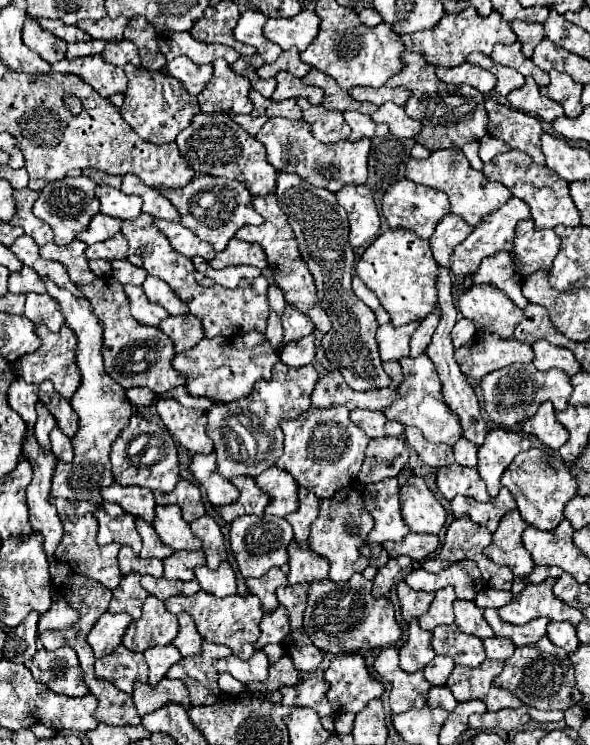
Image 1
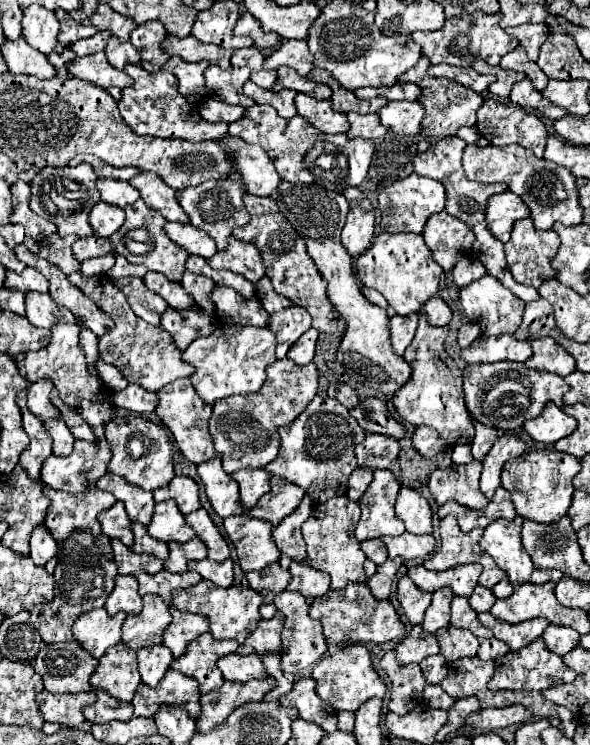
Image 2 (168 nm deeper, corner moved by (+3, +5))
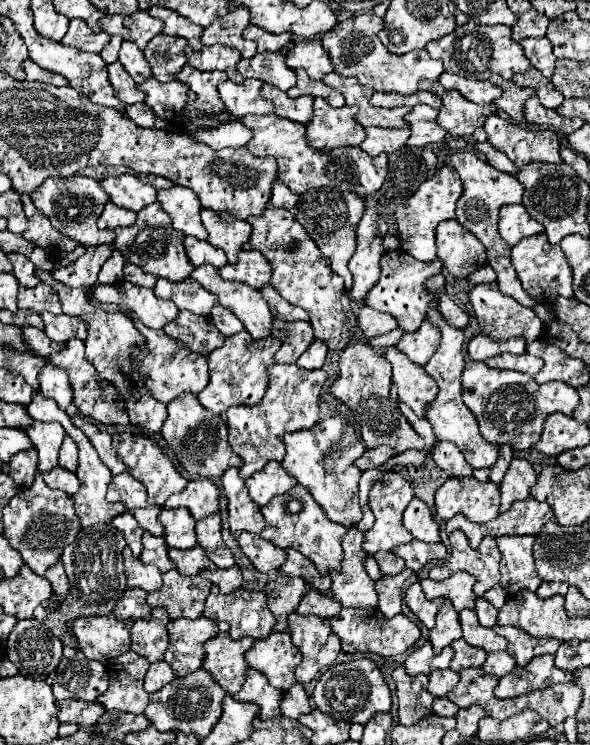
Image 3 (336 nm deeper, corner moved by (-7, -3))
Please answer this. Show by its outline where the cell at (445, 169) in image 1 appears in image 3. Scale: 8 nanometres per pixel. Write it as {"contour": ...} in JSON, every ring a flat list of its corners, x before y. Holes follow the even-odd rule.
{"contour":[[460,150,454,152,450,156,450,164,454,166,454,170,460,174,460,180,464,184,464,194,460,198,460,206,456,206,456,220,470,230,486,248,488,248,488,264,494,268,494,272,498,274,498,288,500,292,512,296,516,302,532,308,534,304,538,304,536,298,532,298,522,286,520,280,516,278,516,270,510,262,510,246,500,238,498,234,498,210,504,204,518,204,522,202,522,194,524,194,524,186,518,182,516,176,498,172,496,168,492,168,486,160,480,160,474,152,470,150]]}

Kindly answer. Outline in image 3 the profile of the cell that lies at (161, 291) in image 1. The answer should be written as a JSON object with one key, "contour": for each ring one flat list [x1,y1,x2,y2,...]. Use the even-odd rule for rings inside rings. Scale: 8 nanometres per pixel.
{"contour":[[158,278,154,292,158,298,172,300,178,306,178,310,190,310,200,316,208,316,212,306,218,302,218,298,212,292,204,290,192,278,186,278,182,282,170,282,170,280]]}

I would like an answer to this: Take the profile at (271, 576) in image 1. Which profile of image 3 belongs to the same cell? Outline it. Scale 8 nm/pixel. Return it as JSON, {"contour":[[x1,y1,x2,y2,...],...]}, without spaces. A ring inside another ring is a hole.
{"contour":[[278,574,266,584,264,594,268,596,268,606,278,620,274,626,274,632,284,632,288,626,286,622,288,614,296,612,304,594,308,594,308,586,304,584,302,578,290,578,290,576]]}

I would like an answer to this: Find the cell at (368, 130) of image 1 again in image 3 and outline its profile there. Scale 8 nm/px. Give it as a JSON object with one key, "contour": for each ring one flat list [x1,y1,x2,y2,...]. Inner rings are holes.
{"contour":[[366,128,366,140,360,144,360,148,370,154,390,154,396,150,402,150,406,146,410,130,400,128,400,130,384,130,384,128]]}

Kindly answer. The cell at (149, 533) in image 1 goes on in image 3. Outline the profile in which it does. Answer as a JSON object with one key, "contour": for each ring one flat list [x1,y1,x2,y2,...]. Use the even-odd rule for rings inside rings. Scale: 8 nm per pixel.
{"contour":[[144,534,142,536,142,554,140,554,140,560,144,564,154,564,158,566,162,572,168,572,174,568,174,562,168,558,168,546,164,542,164,538,158,538,158,536,152,536,152,534]]}

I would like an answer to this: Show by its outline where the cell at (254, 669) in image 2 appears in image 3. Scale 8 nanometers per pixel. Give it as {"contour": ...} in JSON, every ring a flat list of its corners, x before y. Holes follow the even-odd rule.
{"contour":[[248,670,248,678,246,678,242,690,238,694,234,694,234,696,240,702,258,704,260,706,260,712,258,712,260,720,282,716,282,712,280,712,282,694,280,694,280,690,268,686,268,680,258,670]]}

